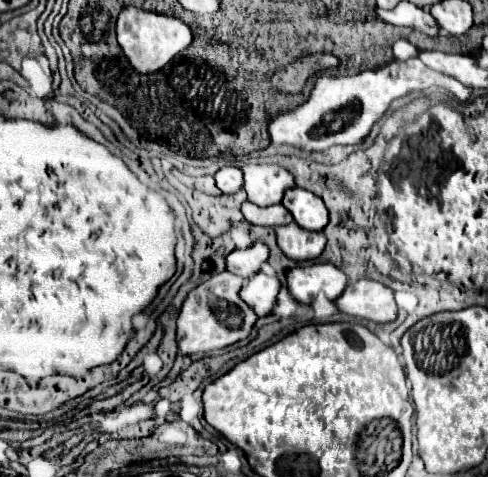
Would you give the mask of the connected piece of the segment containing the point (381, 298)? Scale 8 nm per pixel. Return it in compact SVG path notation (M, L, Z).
M368 278L350 282L340 298L334 300L334 304L340 312L362 320L392 322L396 318L396 302L392 290Z

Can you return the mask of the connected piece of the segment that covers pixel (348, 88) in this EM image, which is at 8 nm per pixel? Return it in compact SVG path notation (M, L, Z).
M412 58L406 62L394 60L376 70L360 72L358 76L316 76L314 90L310 100L300 108L280 114L270 122L270 138L272 144L288 144L306 152L324 152L332 146L354 146L362 144L370 134L372 126L380 120L378 106L390 106L396 98L402 98L410 92L420 92L430 86L440 86L450 90L460 102L466 102L472 94L470 86L460 84L456 78L440 74L428 68L420 58Z

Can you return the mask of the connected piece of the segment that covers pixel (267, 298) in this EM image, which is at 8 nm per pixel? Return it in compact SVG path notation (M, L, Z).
M256 272L252 278L248 278L246 286L242 286L240 298L244 298L244 302L248 302L248 306L252 306L252 310L258 316L266 316L276 304L278 290L280 290L280 280L276 276L266 276L264 272Z

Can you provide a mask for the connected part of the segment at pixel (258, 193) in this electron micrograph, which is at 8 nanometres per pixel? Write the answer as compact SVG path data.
M246 164L242 172L248 200L256 206L278 204L284 192L294 186L292 174L276 164Z

